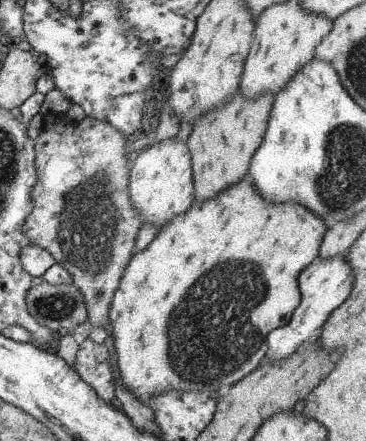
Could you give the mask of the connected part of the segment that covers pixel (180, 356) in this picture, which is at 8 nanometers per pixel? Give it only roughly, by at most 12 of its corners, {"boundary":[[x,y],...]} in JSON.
{"boundary":[[248,177],[132,253],[113,363],[147,404],[231,386],[325,224]]}

